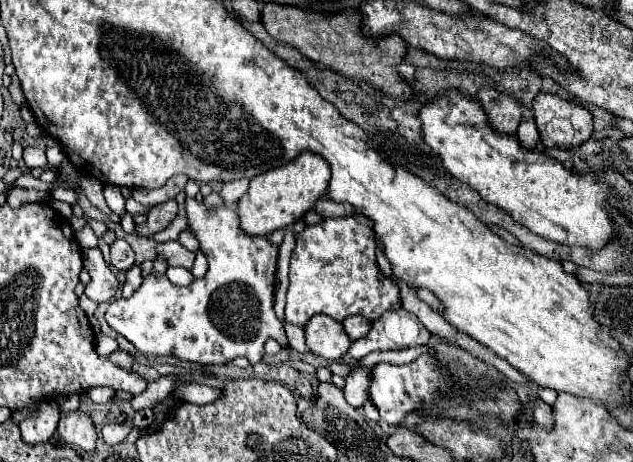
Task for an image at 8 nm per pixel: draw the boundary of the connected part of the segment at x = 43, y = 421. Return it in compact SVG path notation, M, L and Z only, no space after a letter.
M48 400L42 402L38 416L34 418L26 418L20 422L20 430L22 430L22 440L26 444L40 444L40 442L48 442L56 428L58 428L58 420L60 420L60 412L56 408L56 402Z

